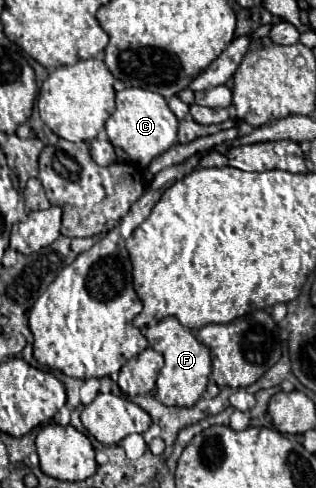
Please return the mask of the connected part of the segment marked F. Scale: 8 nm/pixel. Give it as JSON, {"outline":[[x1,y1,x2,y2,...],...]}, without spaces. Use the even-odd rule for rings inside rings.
{"outline":[[165,317,157,325,145,331,149,347,159,351,165,357,165,367,157,379,157,395,165,405,191,407,205,391,209,373,211,373,211,353,209,349,195,339,195,335,185,329,175,317]]}

